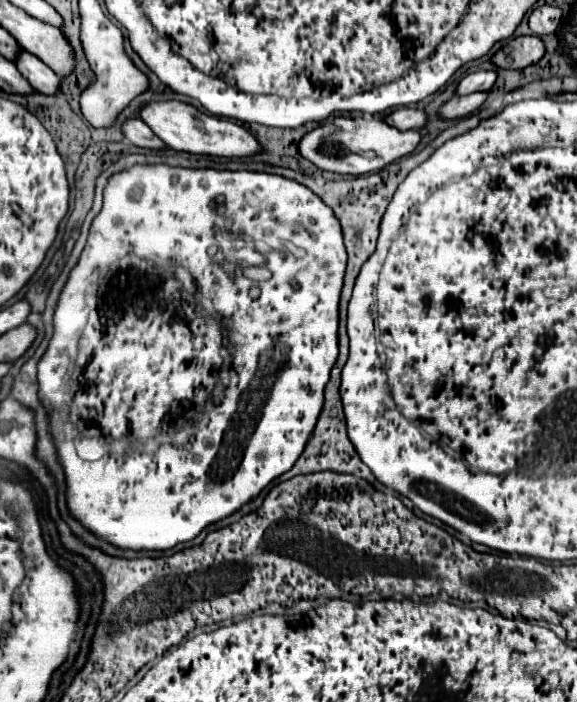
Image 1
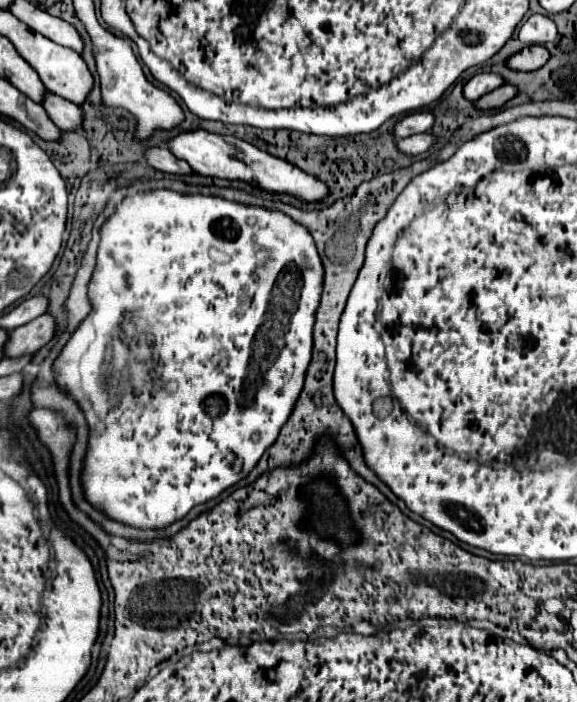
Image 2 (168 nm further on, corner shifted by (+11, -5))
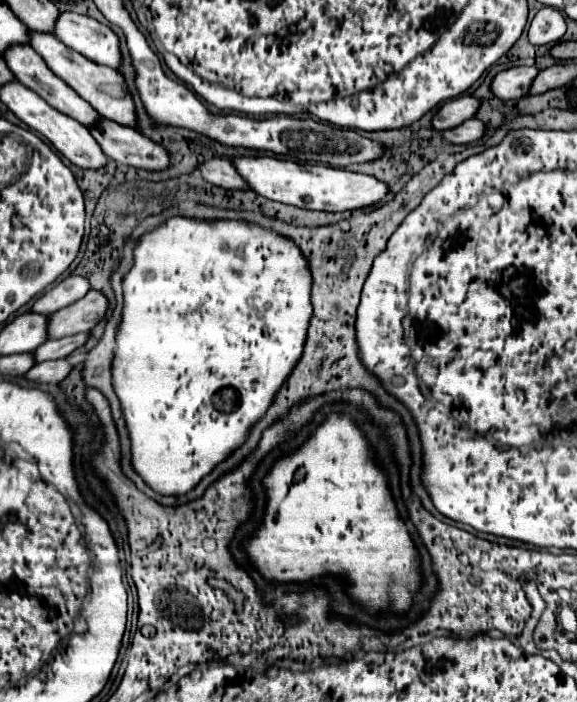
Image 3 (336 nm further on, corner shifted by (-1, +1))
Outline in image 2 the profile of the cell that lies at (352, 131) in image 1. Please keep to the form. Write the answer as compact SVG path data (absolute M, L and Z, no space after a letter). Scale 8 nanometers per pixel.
M419 133L419 135L399 141L399 149L407 155L419 155L419 153L425 153L435 143L437 143L437 137L433 133Z

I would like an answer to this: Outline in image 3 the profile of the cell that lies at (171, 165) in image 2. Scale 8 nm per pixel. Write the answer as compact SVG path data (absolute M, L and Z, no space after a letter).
M213 157L205 163L201 163L197 167L197 171L201 173L201 177L217 187L223 189L249 189L249 185L243 181L243 177L237 175L237 171L233 169L233 165L225 159Z

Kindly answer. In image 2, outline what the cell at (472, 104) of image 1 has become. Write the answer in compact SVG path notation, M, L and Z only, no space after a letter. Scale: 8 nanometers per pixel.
M505 83L503 87L499 87L497 91L491 91L489 95L483 95L479 101L475 101L475 105L479 109L497 109L501 105L505 105L507 101L511 101L517 95L517 87Z

